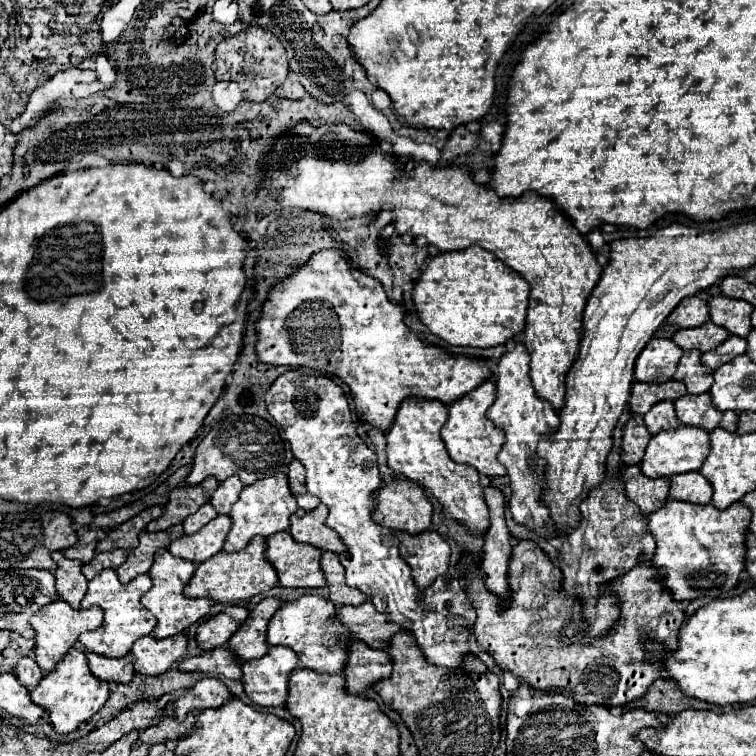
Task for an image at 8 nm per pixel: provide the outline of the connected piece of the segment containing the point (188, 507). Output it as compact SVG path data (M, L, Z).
M202 485L194 487L176 487L170 491L170 501L164 507L164 515L152 523L146 525L146 531L164 531L176 523L182 523L188 515L192 515L196 509L200 509L204 503L208 503L210 493L202 489Z

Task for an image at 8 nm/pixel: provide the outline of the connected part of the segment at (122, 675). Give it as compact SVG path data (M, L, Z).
M86 653L88 663L90 663L90 671L94 673L94 677L102 679L102 681L114 681L114 683L130 683L134 677L134 663L130 653L122 659L108 659L96 653Z

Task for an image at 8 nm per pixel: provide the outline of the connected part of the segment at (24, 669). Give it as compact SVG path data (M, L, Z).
M22 657L18 661L14 673L20 679L20 683L28 689L36 687L36 683L40 683L40 679L42 679L42 671L40 671L40 667L36 665L36 661L32 657Z

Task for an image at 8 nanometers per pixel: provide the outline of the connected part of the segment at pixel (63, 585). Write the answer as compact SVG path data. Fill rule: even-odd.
M60 551L52 553L52 559L56 561L56 593L60 595L62 601L70 603L74 609L80 609L80 601L86 593L88 581L82 575L82 563L80 561L70 561L66 559Z

